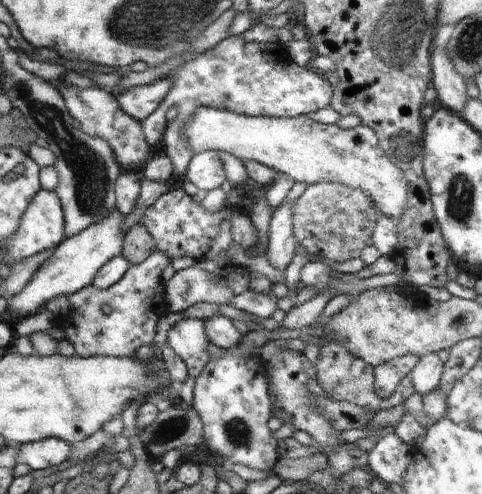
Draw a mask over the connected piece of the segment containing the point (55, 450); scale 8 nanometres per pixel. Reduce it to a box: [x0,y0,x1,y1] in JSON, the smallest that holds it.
[16,437,73,473]

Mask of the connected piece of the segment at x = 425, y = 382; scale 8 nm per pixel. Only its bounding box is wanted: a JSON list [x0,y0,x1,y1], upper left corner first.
[409,351,443,396]

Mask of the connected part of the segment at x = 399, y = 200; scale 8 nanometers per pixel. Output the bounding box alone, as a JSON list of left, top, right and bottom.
[183,107,407,220]

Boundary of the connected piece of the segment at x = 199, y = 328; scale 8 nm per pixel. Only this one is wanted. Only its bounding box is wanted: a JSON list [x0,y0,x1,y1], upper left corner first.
[168,318,212,378]

